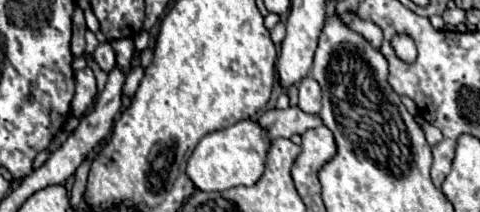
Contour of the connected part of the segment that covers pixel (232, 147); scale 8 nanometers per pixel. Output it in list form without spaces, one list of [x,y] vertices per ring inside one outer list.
[[[243,120],[231,128],[207,134],[197,144],[187,162],[187,176],[195,184],[195,188],[203,192],[221,192],[235,186],[253,186],[263,174],[267,150],[269,140],[259,124],[253,120]]]

